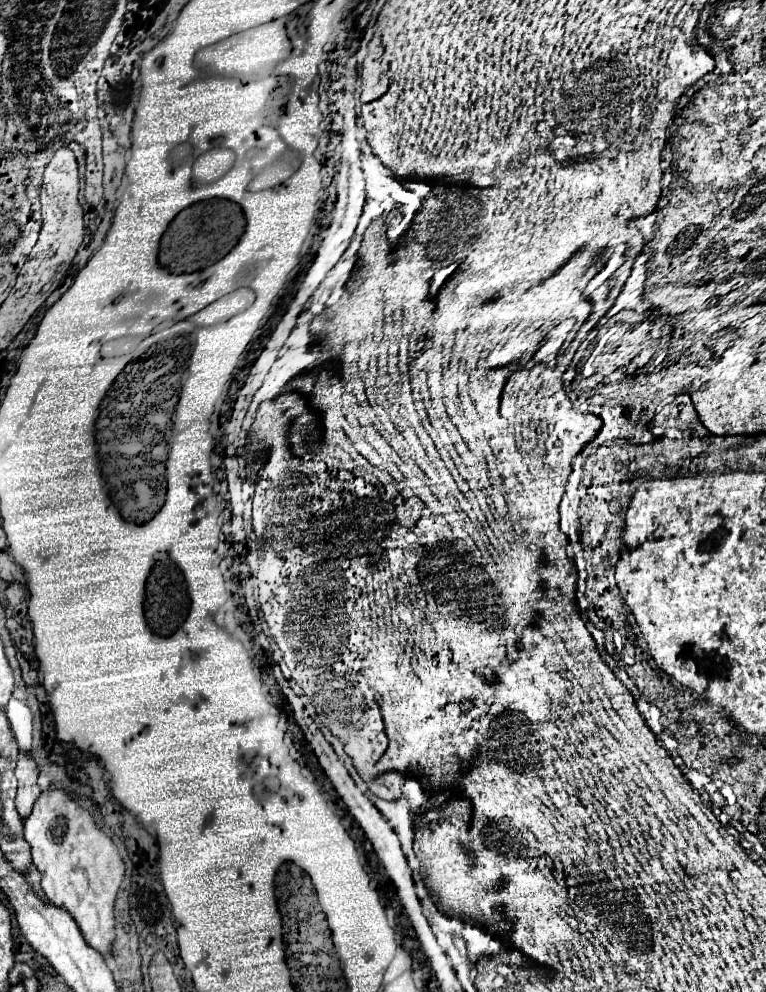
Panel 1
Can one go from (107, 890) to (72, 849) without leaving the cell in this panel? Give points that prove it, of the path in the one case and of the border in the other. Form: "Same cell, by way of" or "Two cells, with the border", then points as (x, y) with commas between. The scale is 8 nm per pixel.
Same cell, by way of (97, 866)

